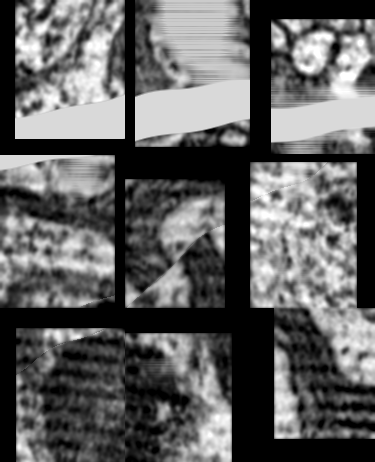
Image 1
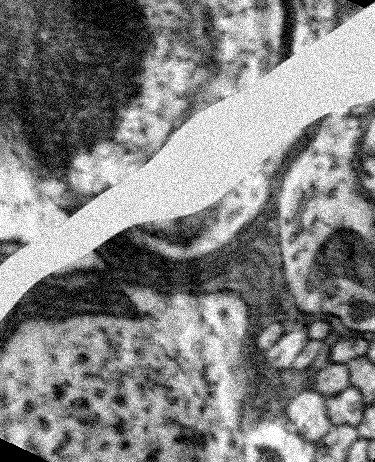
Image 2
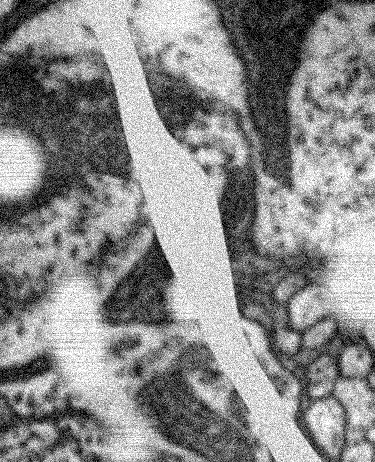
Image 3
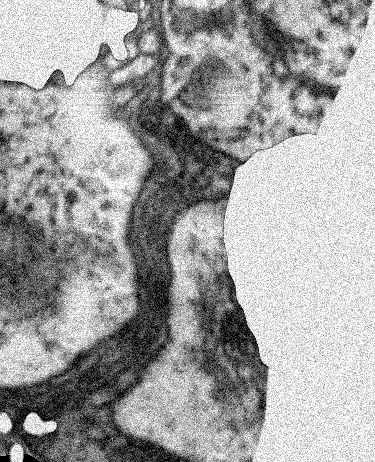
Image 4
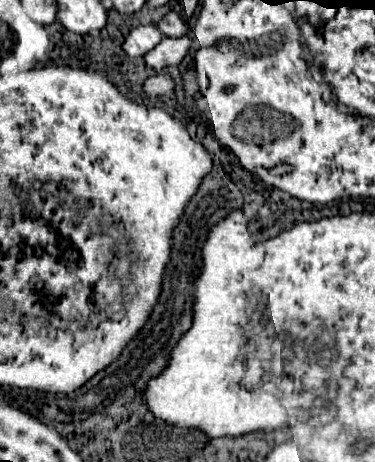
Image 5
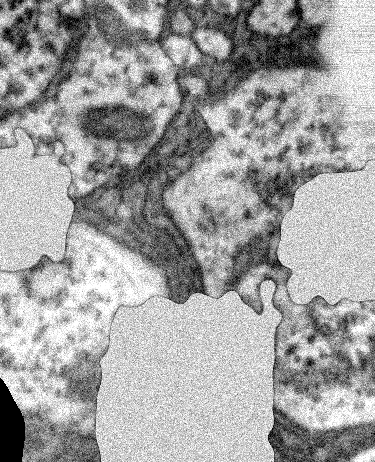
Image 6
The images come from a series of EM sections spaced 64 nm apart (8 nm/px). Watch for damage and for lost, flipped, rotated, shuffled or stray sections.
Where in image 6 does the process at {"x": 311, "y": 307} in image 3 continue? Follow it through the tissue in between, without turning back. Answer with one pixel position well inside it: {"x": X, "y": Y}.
{"x": 182, "y": 54}

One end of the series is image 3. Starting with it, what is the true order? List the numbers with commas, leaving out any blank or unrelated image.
3, 2, 1, 4, 5, 6

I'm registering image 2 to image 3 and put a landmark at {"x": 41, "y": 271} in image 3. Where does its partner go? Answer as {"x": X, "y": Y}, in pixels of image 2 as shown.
{"x": 189, "y": 87}

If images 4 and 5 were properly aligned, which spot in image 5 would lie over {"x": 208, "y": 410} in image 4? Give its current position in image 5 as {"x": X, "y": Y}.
{"x": 209, "y": 393}

